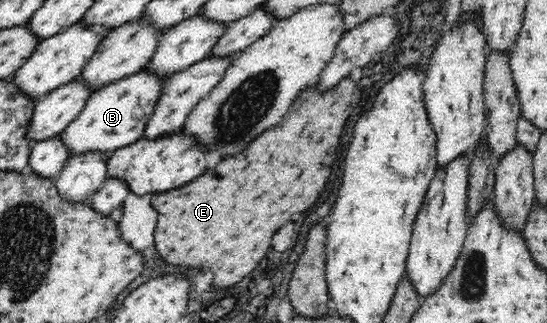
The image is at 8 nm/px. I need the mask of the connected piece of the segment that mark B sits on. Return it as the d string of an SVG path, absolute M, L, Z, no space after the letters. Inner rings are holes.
M143 68L137 73L100 87L87 99L83 111L62 131L63 144L67 144L69 152L74 156L99 150L110 154L139 141L144 136L151 115L155 113L169 76L171 75L165 77Z

